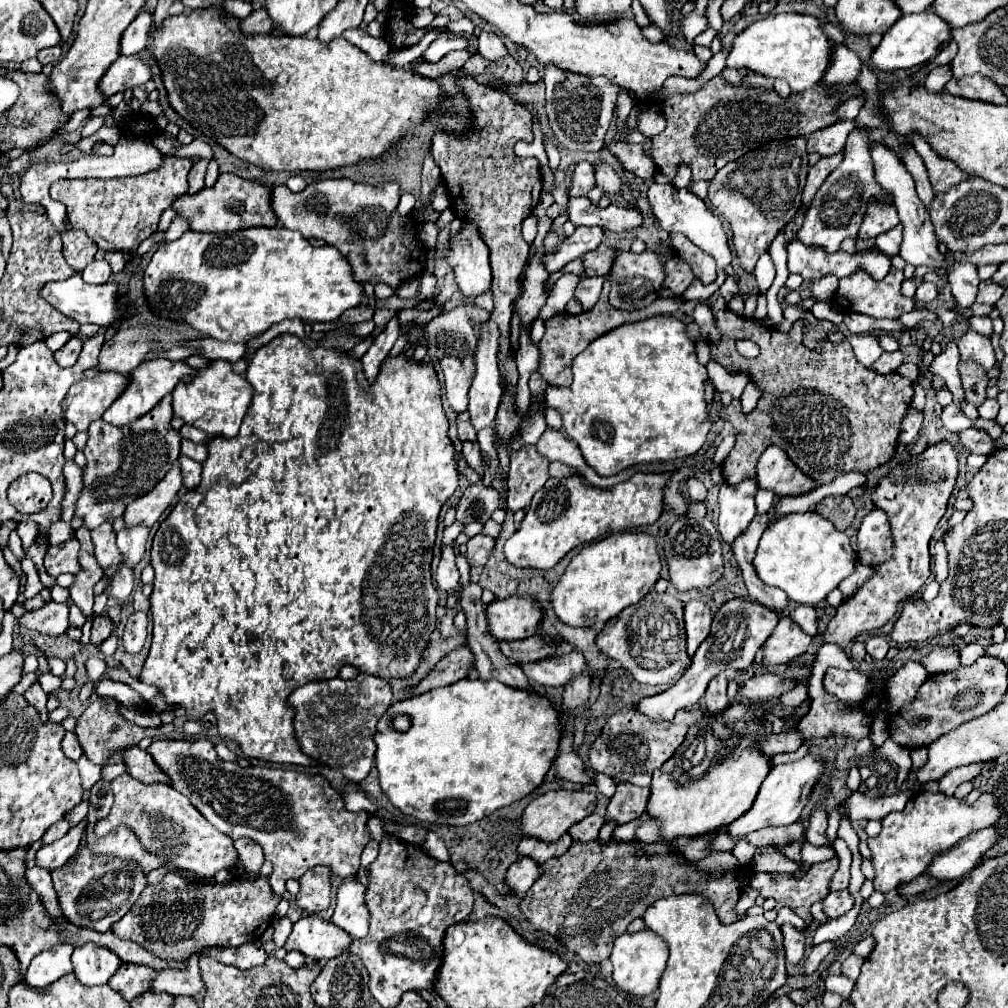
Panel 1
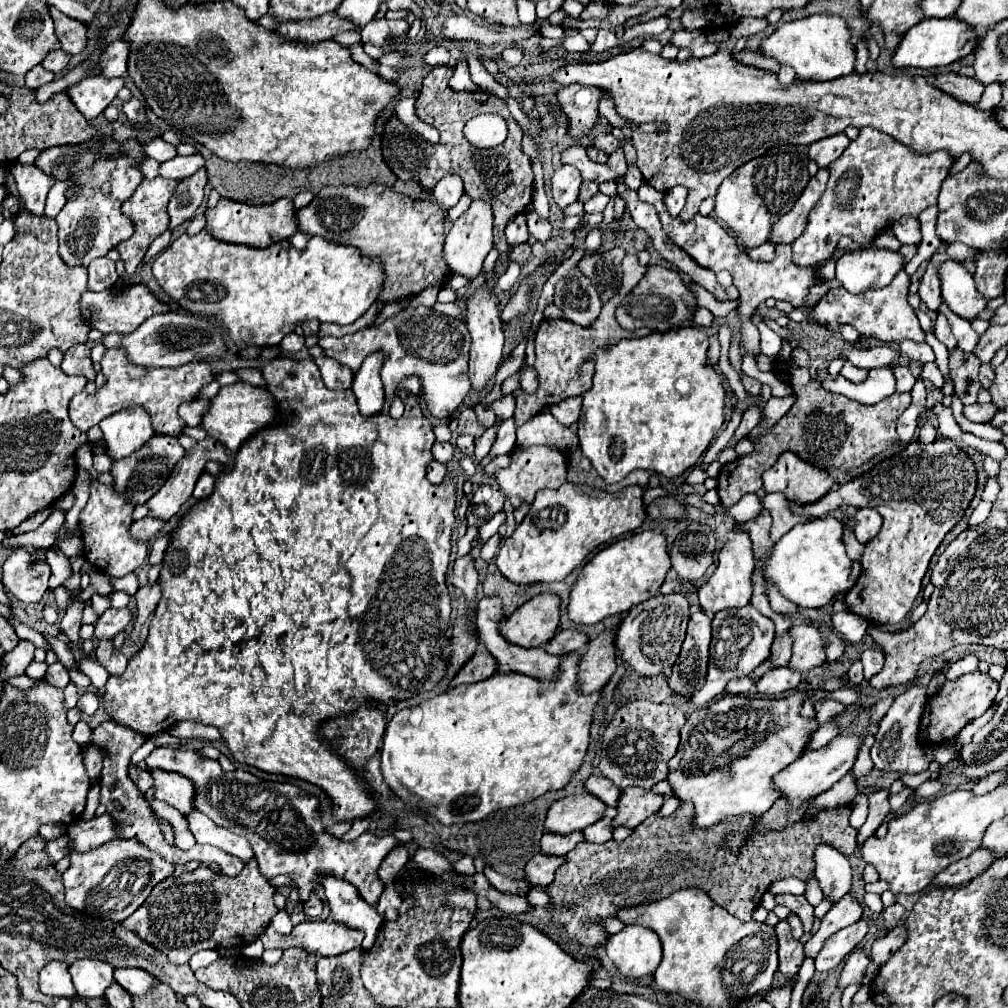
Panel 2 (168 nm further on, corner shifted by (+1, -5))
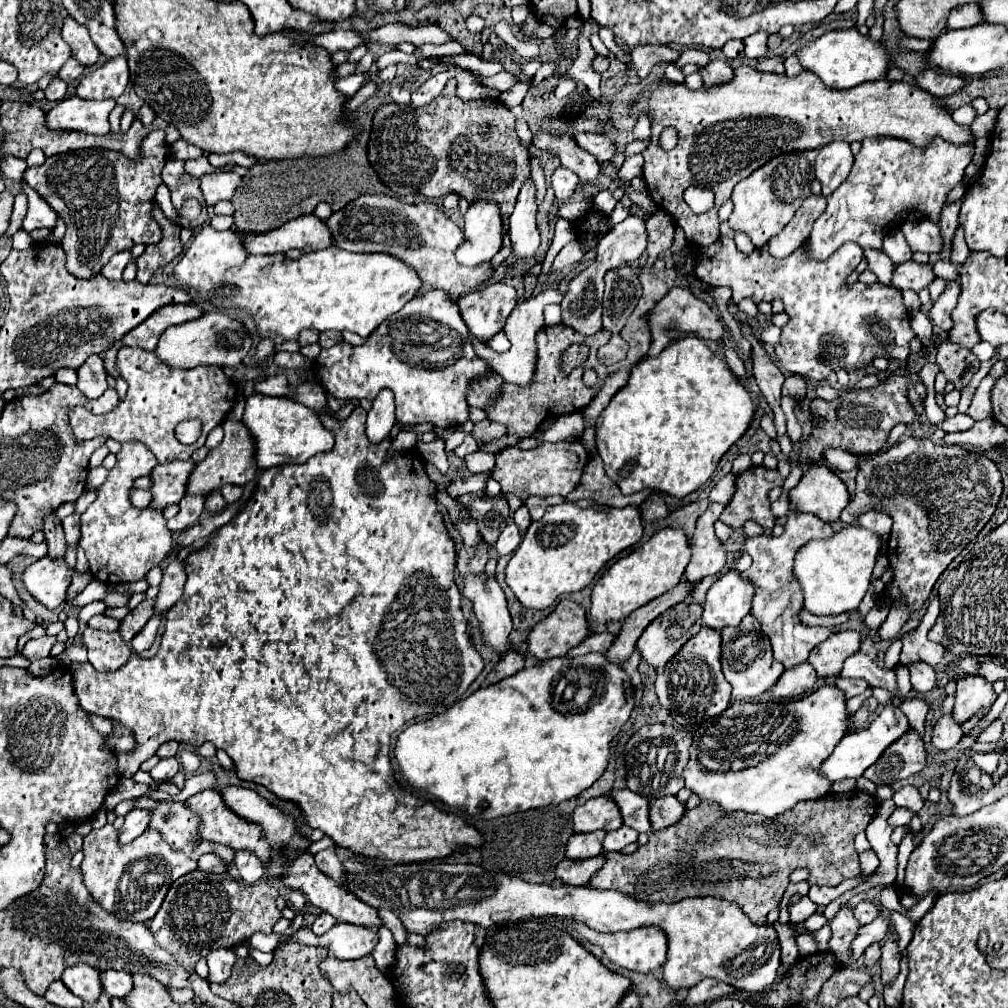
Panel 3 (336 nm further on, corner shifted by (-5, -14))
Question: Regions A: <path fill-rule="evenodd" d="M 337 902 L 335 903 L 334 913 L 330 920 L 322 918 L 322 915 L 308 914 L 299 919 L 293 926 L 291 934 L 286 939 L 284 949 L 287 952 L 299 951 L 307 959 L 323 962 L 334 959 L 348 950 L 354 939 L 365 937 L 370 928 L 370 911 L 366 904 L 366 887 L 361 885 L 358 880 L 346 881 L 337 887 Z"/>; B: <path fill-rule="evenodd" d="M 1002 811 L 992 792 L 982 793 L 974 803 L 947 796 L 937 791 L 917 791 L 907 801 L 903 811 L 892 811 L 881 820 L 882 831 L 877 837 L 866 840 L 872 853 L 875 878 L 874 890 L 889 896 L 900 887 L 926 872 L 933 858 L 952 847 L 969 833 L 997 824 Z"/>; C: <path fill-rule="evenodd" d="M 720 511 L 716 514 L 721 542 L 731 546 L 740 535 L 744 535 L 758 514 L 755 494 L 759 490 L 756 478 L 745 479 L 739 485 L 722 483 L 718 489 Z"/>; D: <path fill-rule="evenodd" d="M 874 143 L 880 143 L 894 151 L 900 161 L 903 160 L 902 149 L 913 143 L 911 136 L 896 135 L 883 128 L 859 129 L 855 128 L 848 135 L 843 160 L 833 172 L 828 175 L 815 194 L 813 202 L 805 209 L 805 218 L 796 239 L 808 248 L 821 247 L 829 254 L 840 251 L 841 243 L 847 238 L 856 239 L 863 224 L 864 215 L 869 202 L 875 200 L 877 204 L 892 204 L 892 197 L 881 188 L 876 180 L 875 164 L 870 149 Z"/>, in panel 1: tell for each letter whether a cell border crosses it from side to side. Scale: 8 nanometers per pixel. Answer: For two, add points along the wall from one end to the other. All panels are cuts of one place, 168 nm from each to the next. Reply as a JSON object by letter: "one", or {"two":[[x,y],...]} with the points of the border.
{"A":{"two":[[329,920],[342,928],[354,938]]},"B":"one","C":"one","D":"one"}

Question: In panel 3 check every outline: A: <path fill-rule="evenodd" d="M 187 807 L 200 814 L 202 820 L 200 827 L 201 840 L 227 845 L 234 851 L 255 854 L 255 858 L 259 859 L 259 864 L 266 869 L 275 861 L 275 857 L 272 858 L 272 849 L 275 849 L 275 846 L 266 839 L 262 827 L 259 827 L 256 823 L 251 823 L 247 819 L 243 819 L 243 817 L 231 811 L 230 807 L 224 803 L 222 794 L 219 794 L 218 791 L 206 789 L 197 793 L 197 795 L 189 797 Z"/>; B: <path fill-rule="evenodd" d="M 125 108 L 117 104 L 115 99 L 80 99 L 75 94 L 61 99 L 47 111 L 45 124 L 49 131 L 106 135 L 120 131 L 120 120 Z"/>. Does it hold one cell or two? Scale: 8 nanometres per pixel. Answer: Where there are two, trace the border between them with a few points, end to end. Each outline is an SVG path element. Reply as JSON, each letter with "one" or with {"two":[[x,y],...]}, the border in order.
{"A":"one","B":{"two":[[116,103],[107,115],[110,131]]}}

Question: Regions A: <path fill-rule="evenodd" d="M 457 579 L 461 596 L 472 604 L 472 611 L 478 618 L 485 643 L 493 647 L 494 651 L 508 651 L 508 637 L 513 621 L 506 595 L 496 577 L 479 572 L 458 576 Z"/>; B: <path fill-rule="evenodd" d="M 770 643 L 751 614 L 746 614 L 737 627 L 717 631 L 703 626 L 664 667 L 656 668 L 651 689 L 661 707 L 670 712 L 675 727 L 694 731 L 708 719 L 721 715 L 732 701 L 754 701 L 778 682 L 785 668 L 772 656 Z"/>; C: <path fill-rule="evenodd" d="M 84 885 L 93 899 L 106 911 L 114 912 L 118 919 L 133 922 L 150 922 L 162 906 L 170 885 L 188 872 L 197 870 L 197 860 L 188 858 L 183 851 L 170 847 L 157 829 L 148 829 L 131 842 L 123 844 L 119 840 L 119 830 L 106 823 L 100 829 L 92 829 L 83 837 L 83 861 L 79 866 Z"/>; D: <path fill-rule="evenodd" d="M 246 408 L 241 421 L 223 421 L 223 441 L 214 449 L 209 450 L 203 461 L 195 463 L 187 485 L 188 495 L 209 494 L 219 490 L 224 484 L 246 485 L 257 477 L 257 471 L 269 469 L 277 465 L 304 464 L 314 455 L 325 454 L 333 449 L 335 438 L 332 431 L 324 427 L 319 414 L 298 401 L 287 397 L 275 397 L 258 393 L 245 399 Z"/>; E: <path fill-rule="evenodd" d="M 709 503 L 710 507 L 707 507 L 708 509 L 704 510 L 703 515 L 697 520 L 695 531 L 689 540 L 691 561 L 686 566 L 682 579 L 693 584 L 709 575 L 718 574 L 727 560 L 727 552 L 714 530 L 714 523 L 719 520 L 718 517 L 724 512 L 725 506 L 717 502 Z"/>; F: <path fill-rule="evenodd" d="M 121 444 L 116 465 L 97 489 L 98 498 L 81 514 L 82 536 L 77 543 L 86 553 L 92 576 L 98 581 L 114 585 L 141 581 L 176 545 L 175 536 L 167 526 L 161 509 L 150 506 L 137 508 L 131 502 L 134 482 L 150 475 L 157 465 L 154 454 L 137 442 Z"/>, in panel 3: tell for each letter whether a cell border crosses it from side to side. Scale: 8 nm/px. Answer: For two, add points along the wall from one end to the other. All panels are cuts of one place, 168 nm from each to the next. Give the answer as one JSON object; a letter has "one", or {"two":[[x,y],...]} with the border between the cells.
{"A":"one","B":{"two":[[721,631],[720,666],[722,674],[728,680],[731,687],[730,698],[732,700]]},"C":"one","D":{"two":[[241,419],[253,439],[255,446],[254,459],[259,467]]},"E":"one","F":"one"}

